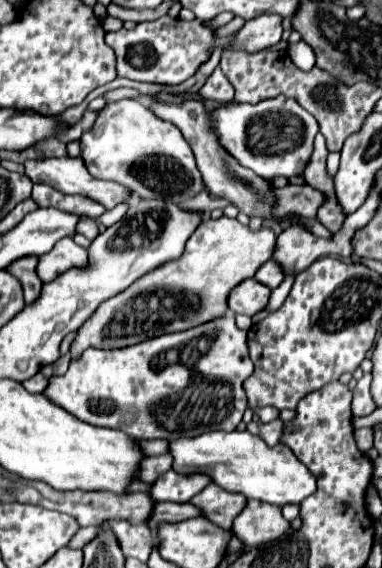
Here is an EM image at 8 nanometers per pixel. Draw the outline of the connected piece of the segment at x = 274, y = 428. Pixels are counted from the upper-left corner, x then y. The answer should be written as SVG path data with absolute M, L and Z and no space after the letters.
M271 421L271 423L259 423L259 425L255 425L255 423L251 423L251 425L247 425L247 429L251 431L251 433L255 433L255 435L259 435L267 445L275 445L275 443L279 443L279 435L283 433L283 421Z

